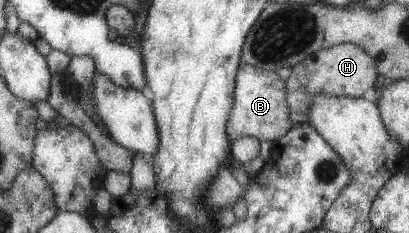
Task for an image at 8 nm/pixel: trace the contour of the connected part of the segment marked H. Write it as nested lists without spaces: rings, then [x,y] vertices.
[[[340,43],[333,47],[318,50],[306,59],[297,61],[285,81],[286,98],[289,108],[289,119],[293,123],[309,122],[309,104],[313,96],[326,93],[331,97],[356,98],[376,86],[376,61],[358,45]]]

